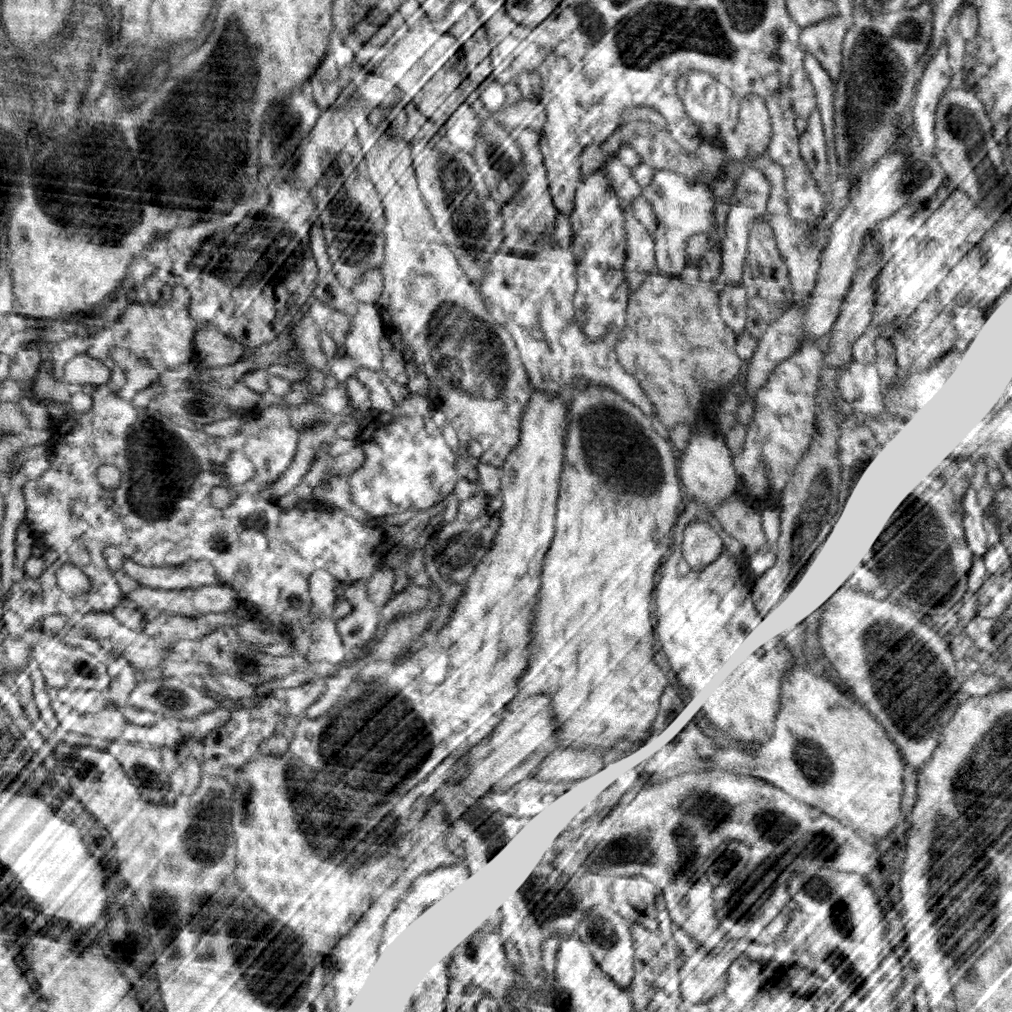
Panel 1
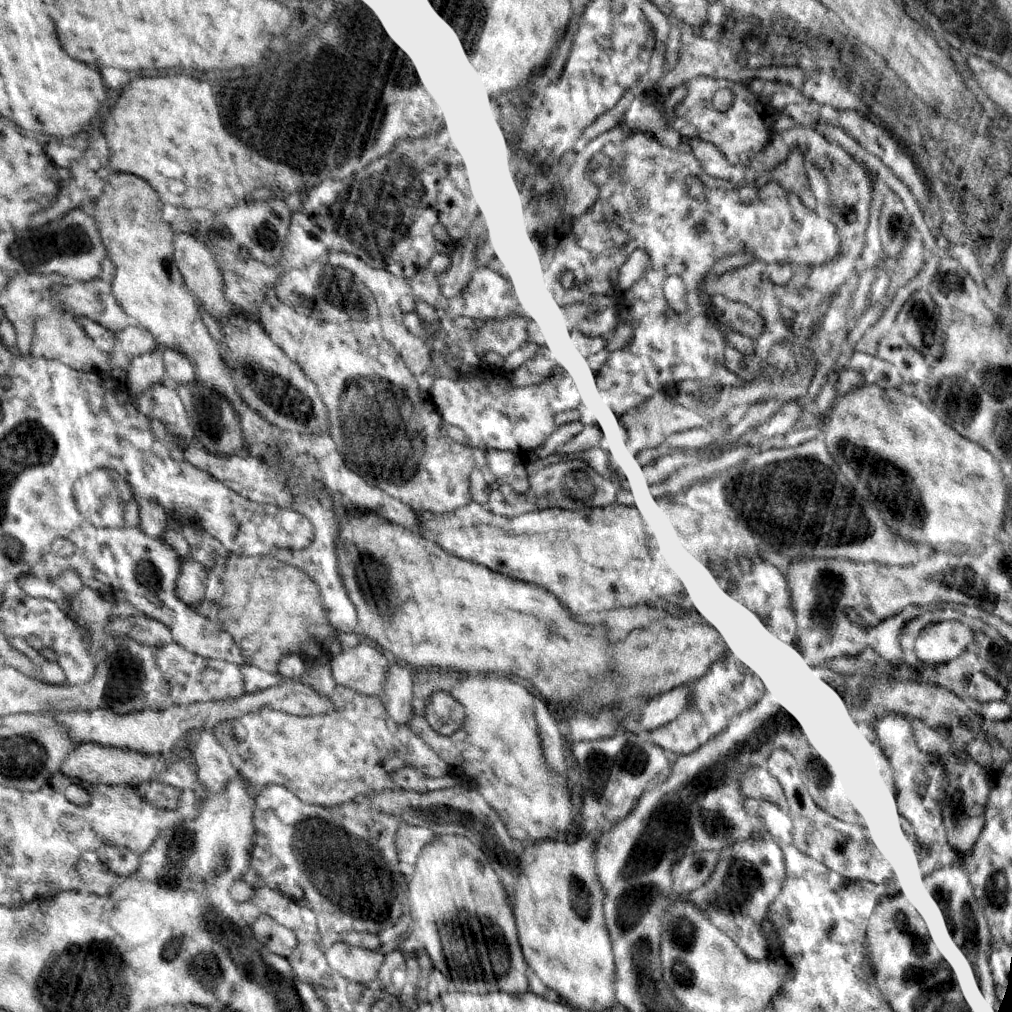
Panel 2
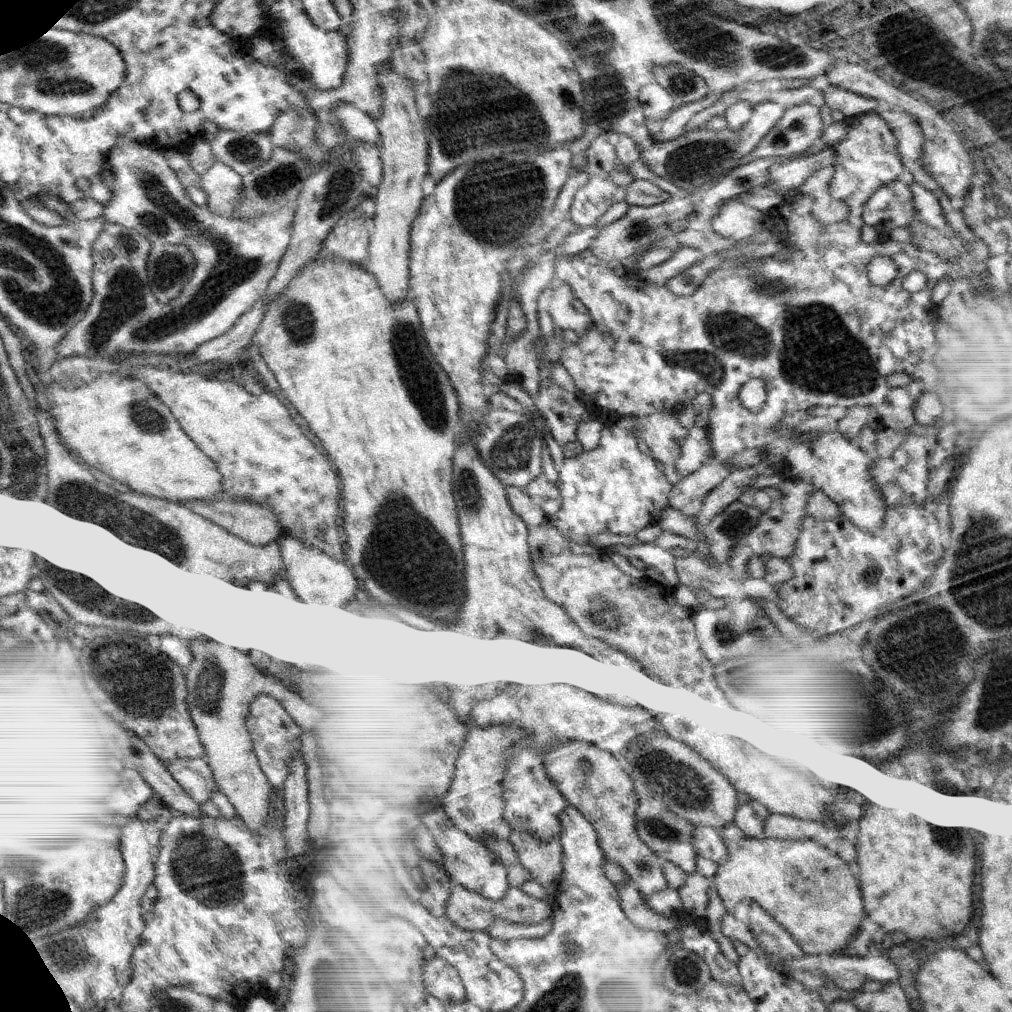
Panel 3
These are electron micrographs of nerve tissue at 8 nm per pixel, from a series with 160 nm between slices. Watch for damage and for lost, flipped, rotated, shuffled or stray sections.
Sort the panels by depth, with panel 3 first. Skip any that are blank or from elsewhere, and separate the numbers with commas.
3, 1, 2

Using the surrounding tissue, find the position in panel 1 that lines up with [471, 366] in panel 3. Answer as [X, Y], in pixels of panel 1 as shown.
[480, 627]

